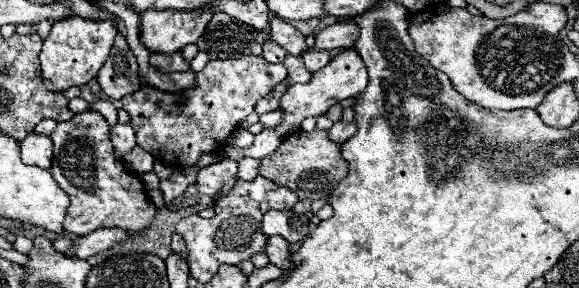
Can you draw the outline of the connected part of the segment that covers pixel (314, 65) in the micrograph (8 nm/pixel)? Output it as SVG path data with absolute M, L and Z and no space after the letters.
M307 49L307 51L303 51L303 63L305 63L305 67L311 71L311 73L315 73L315 71L319 71L321 67L325 67L327 63L329 63L329 53L323 49L323 51L311 51L311 49Z

